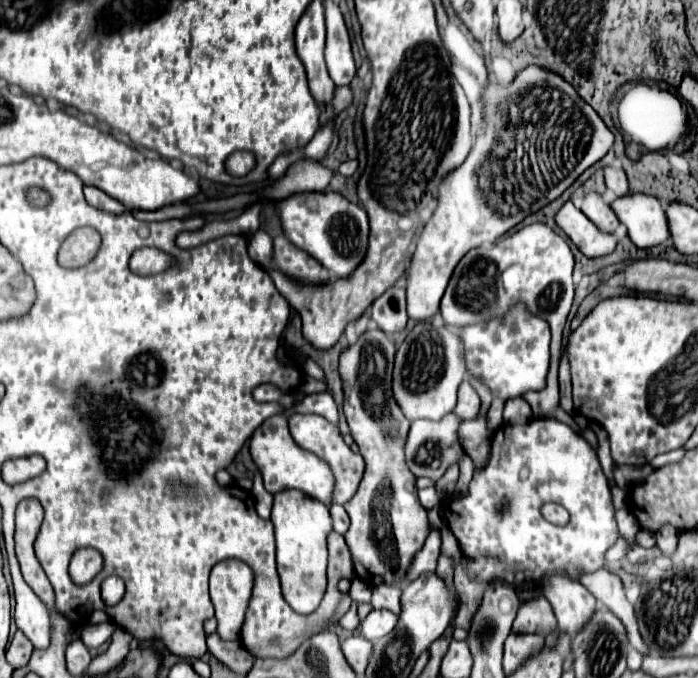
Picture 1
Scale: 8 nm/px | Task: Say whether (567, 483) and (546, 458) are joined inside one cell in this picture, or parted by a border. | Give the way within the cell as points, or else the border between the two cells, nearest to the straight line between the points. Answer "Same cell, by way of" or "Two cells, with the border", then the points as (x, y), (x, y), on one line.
Same cell, by way of (567, 463)

